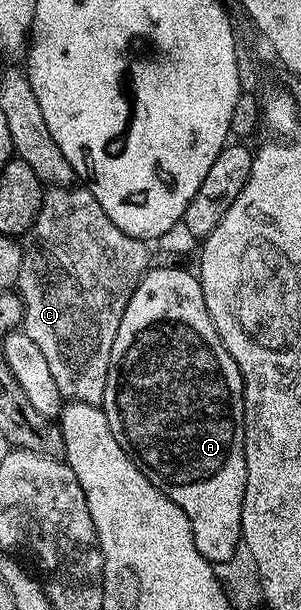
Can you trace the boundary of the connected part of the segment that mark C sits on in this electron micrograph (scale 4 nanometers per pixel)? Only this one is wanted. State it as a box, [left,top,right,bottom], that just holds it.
[16,186,150,406]

